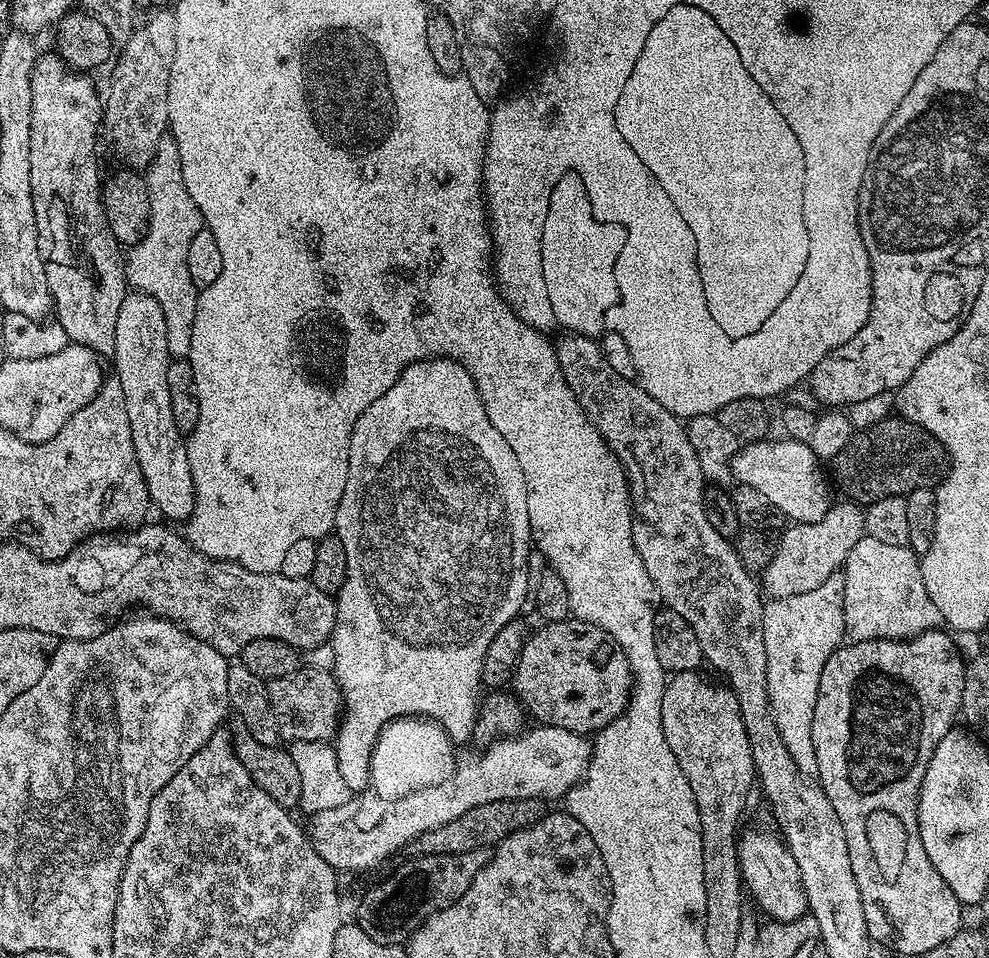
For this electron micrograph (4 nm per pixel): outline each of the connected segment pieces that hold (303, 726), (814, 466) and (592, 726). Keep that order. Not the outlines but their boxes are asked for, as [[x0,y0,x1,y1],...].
[[267,666,344,742],[733,439,830,524],[510,618,632,734]]

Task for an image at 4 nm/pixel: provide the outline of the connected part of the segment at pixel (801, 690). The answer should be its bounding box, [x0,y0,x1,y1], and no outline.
[762,573,845,776]

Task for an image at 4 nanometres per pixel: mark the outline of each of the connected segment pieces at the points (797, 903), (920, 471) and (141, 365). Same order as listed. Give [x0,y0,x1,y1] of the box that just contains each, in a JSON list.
[[737,828,808,921],[830,414,949,506],[110,291,196,522]]

